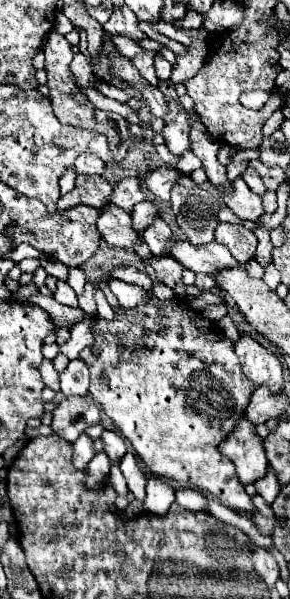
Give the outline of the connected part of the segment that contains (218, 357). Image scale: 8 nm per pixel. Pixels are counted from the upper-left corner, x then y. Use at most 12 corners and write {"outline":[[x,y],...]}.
{"outline":[[183,298],[95,322],[89,394],[147,472],[255,510],[255,390]]}

